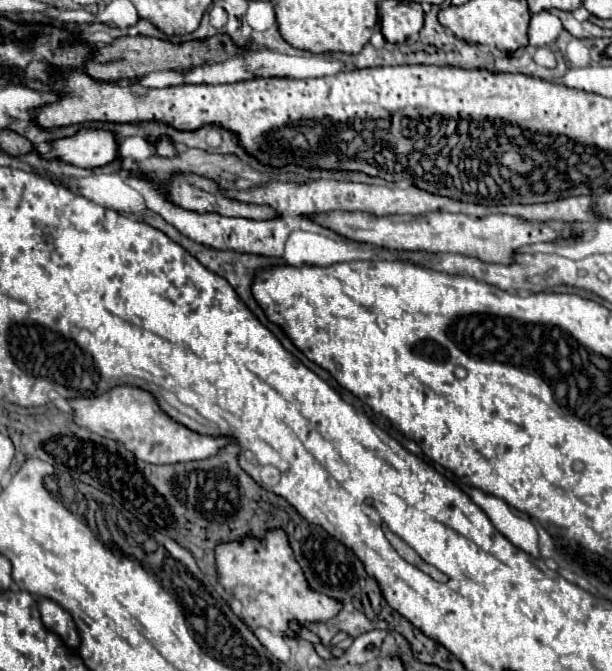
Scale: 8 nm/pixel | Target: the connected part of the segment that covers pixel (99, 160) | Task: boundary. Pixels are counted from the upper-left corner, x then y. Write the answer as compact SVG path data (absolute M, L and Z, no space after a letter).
M80 130L76 136L58 140L52 144L54 150L42 154L46 158L62 158L68 164L80 168L96 168L106 166L116 158L116 144L110 132L106 130Z

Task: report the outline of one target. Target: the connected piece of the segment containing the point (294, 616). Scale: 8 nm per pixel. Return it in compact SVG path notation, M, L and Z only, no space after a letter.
M272 530L268 532L268 536L264 538L264 542L258 542L254 538L246 538L244 544L236 544L236 542L224 542L216 546L216 566L218 566L218 574L220 574L220 584L242 602L244 606L244 616L248 618L248 622L252 626L264 626L274 634L280 636L294 636L288 630L288 622L290 620L298 620L302 624L306 622L326 622L330 618L334 618L340 610L340 602L334 598L328 598L320 592L312 592L308 588L308 582L298 566L298 562L294 560L292 548L288 546L286 534L282 530Z

